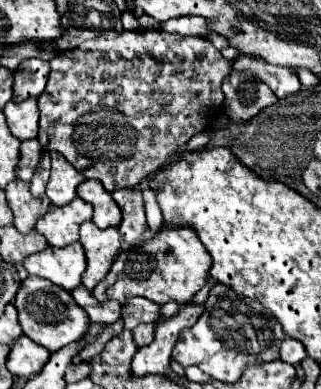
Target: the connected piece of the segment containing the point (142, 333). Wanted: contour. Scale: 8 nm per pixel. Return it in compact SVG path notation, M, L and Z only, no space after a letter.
M139 324L133 330L133 340L137 342L137 346L147 346L149 342L153 342L153 332L155 332L155 324Z

